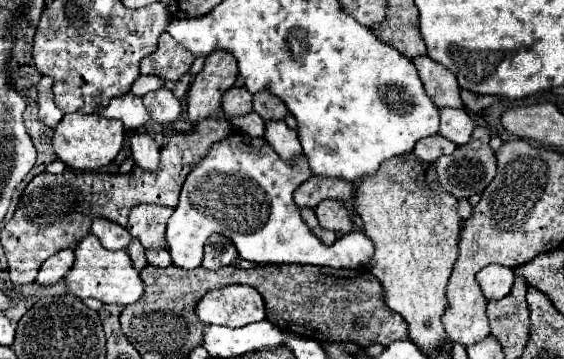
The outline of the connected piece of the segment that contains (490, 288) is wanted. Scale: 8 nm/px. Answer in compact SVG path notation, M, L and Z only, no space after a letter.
M488 265L476 275L476 281L480 283L480 289L488 301L498 301L510 293L514 273L502 265Z

